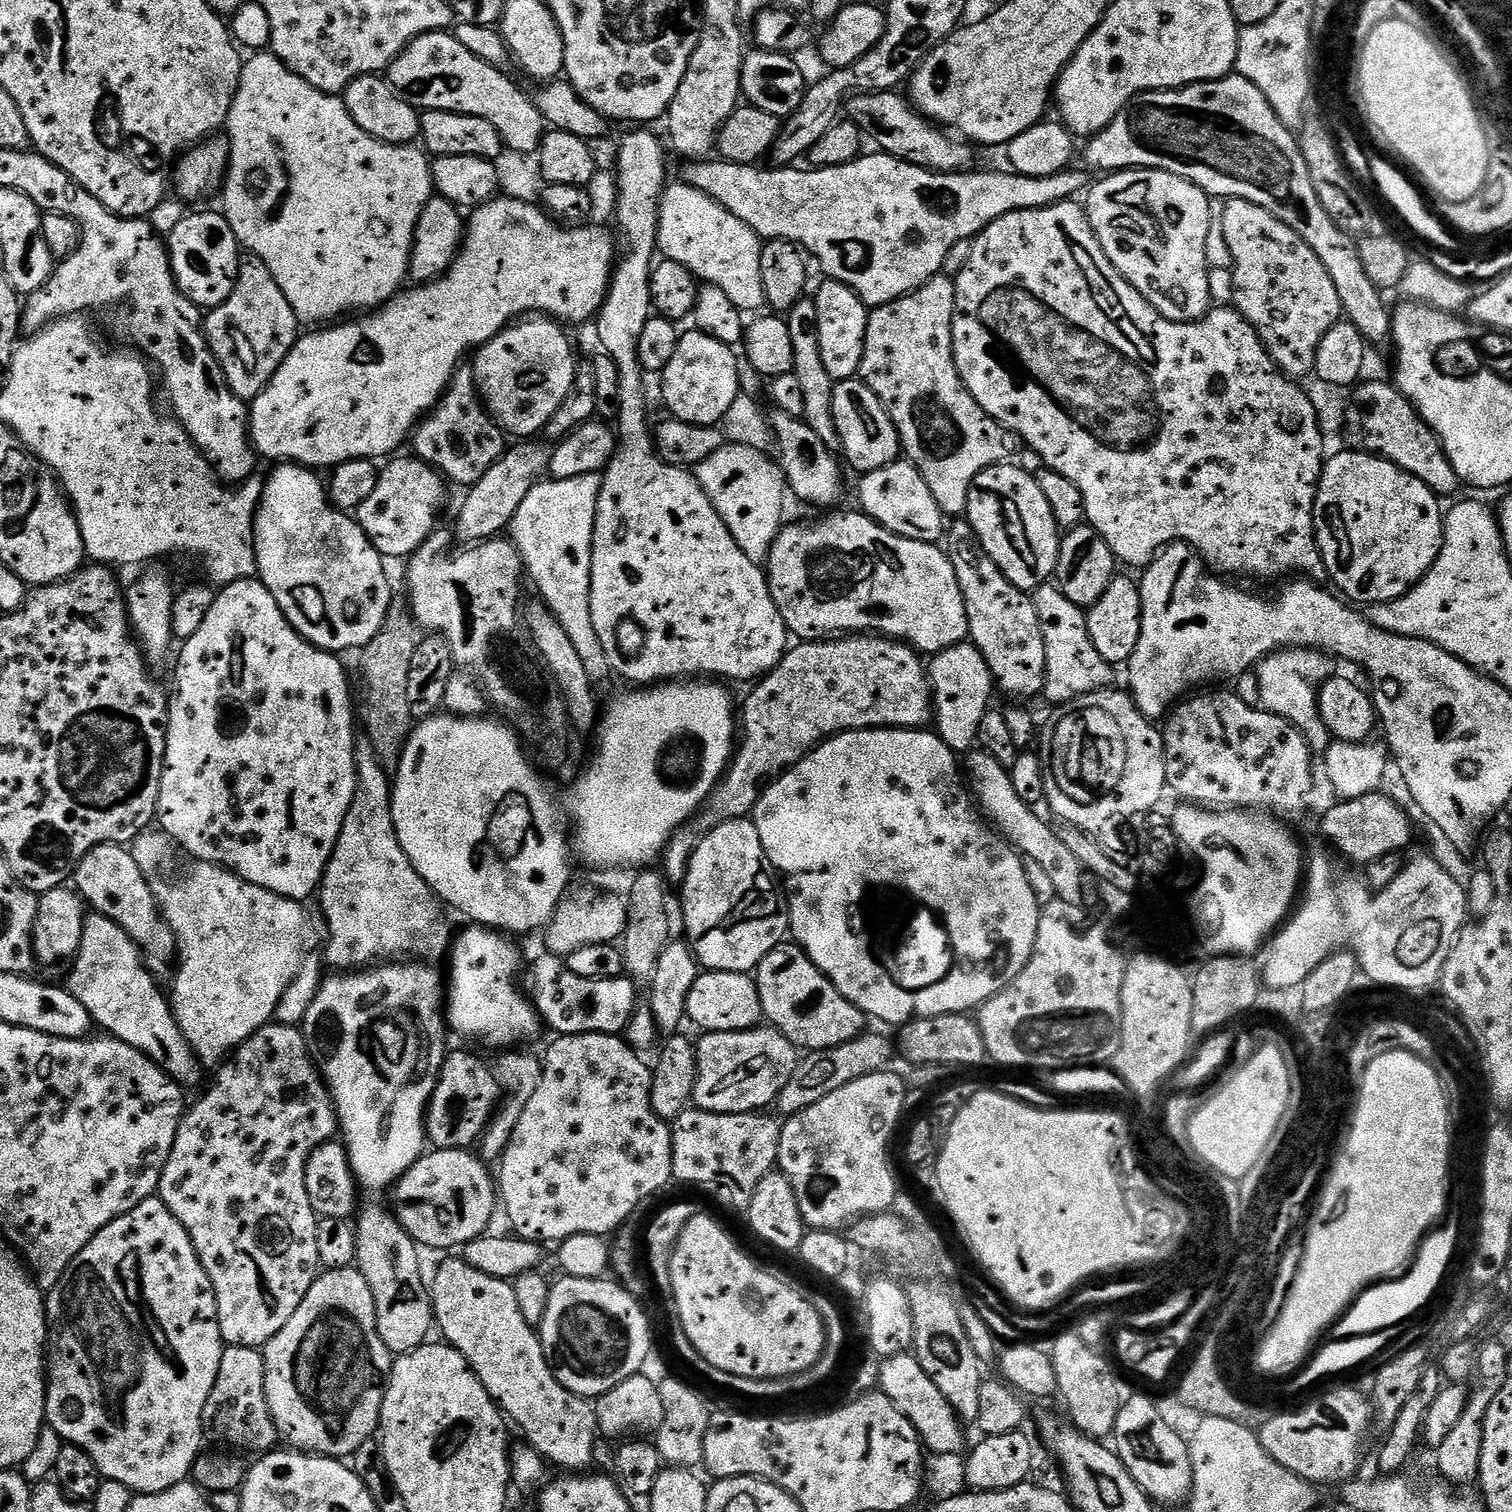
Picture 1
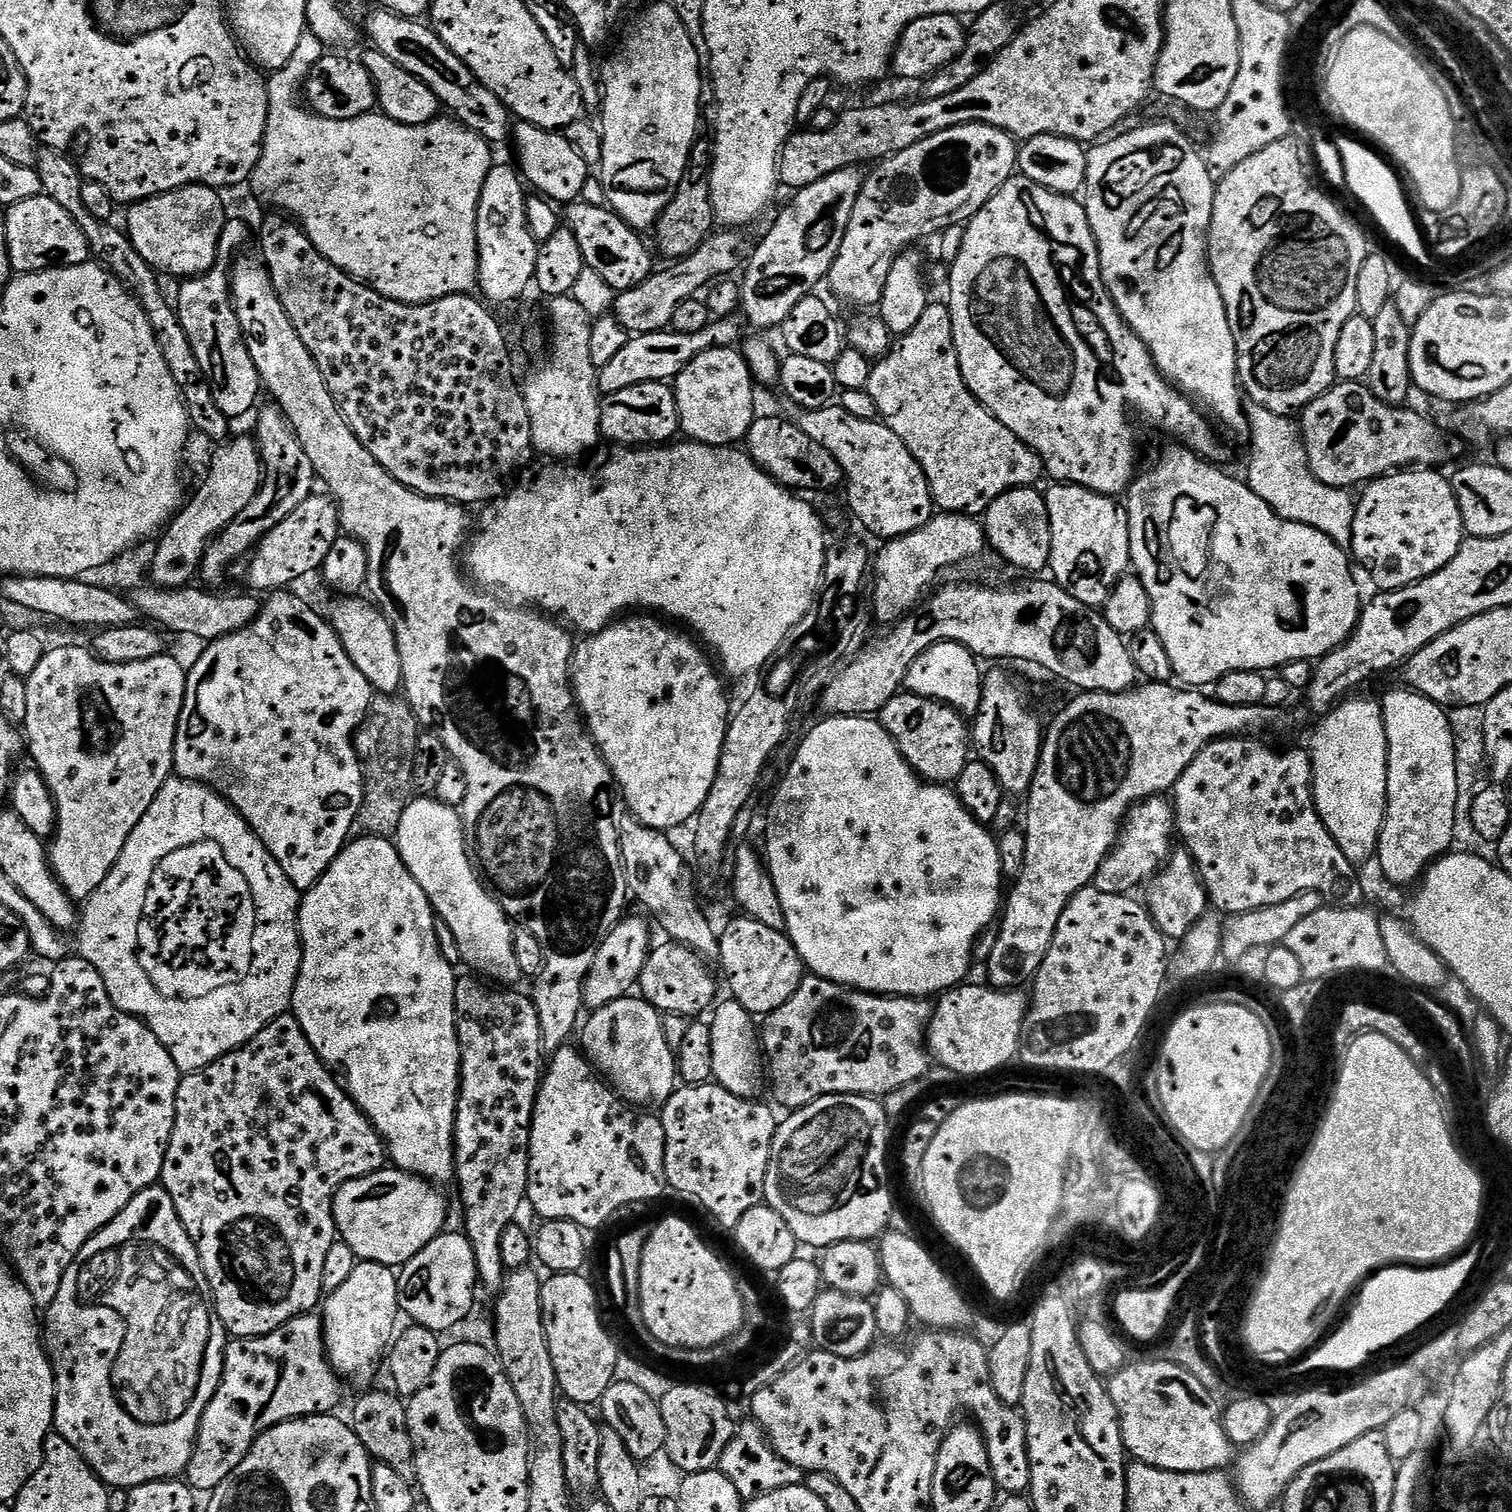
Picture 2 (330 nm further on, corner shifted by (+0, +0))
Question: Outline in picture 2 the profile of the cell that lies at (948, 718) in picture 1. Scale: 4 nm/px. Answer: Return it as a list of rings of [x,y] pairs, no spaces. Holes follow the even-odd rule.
[[[904,690],[886,702],[878,719],[920,779],[947,785],[954,782],[968,765],[970,728],[965,717],[949,704]]]

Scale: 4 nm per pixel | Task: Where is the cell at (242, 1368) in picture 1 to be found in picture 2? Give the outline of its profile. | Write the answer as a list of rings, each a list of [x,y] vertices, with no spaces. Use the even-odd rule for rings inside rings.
[[[319,1315],[295,1316],[265,1336],[233,1339],[224,1349],[220,1385],[210,1398],[196,1430],[196,1443],[186,1473],[188,1487],[196,1494],[211,1494],[224,1479],[230,1478],[242,1458],[246,1458],[252,1449],[252,1444],[267,1428],[285,1424],[287,1420],[303,1420],[306,1416],[335,1413],[335,1408],[340,1404],[340,1387],[341,1381],[332,1371],[332,1364],[324,1351],[324,1329]]]

